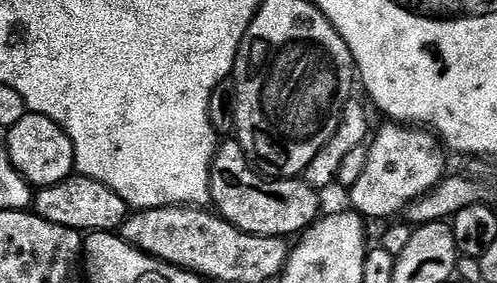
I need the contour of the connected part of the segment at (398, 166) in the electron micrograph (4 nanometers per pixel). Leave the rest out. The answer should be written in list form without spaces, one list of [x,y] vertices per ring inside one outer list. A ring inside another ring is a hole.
[[[406,124],[383,125],[387,126],[381,127],[380,130],[378,127],[367,146],[367,163],[365,172],[361,172],[361,180],[357,180],[357,184],[350,187],[350,209],[367,220],[391,217],[394,219],[402,215],[403,209],[410,202],[429,192],[445,177],[445,150],[430,129]]]

